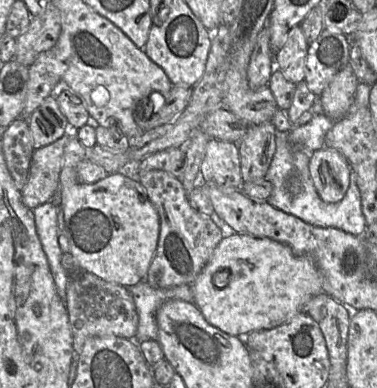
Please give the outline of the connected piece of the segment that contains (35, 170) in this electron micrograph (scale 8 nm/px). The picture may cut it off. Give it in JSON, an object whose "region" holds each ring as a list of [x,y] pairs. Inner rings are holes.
{"region":[[[68,123],[67,132],[60,139],[34,150],[28,181],[21,192],[22,202],[27,208],[33,210],[53,201],[59,194],[64,149],[70,138],[77,137],[78,129],[70,127]]]}

